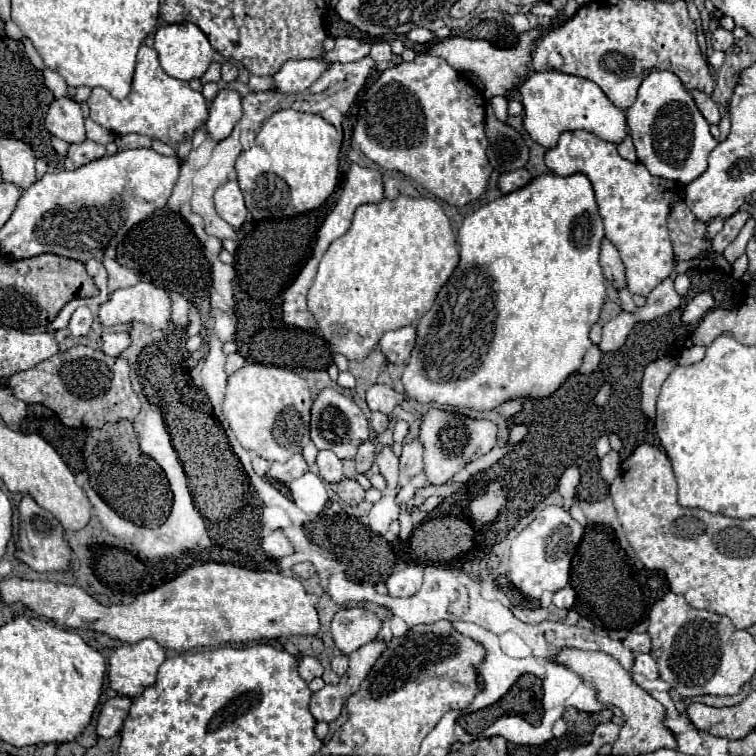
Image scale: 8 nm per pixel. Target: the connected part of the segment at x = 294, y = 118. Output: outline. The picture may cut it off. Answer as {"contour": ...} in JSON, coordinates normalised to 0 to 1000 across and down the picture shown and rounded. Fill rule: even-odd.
{"contour":[[[369,146],[356,153],[329,201],[319,201],[311,225],[327,278],[337,291],[390,286],[422,275],[443,251],[451,180],[422,151]]]}

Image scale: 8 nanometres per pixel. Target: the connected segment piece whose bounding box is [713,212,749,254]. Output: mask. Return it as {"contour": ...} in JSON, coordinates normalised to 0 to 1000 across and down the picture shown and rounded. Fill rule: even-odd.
{"contour":[[[975,280],[975,283],[970,283],[967,288],[959,291],[956,304],[943,315],[943,323],[946,323],[946,333],[948,333],[948,336],[954,336],[954,333],[959,331],[959,325],[962,325],[967,317],[975,315],[978,304],[983,302],[983,296],[985,296],[988,291],[991,291],[991,283],[988,283],[988,280]]]}

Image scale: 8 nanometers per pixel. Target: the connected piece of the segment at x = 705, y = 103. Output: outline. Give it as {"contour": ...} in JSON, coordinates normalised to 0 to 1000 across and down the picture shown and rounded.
{"contour":[[[917,119],[914,122],[917,124],[917,130],[919,130],[919,135],[922,135],[922,143],[927,146],[927,151],[930,151],[930,156],[938,161],[938,164],[951,164],[951,143],[948,143],[948,138],[943,135],[943,130],[940,127],[935,127],[935,124],[930,124],[930,122],[925,122],[925,119]]]}

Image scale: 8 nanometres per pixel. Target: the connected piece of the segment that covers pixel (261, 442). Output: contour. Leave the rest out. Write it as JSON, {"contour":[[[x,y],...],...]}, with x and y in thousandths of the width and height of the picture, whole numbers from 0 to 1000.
{"contour":[[[324,481],[303,497],[295,532],[295,550],[313,577],[302,578],[311,601],[317,606],[329,603],[325,595],[335,595],[356,611],[380,611],[409,585],[411,529],[406,505],[390,492],[353,481]]]}

